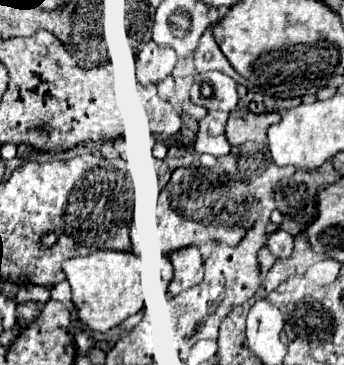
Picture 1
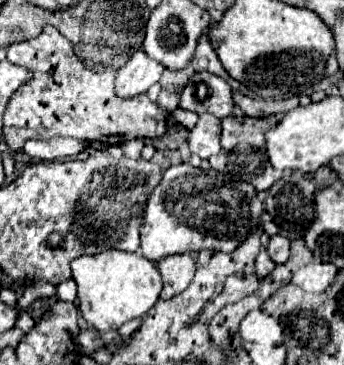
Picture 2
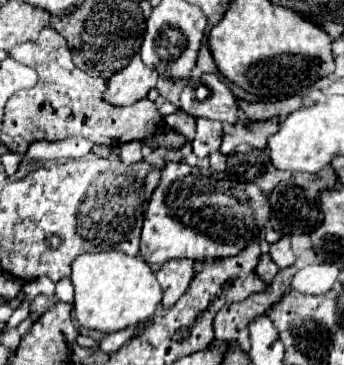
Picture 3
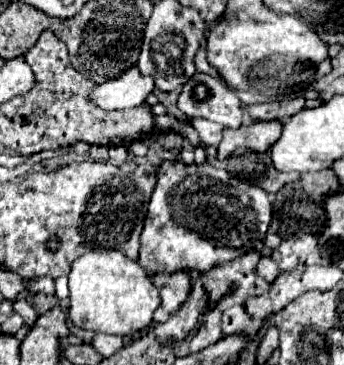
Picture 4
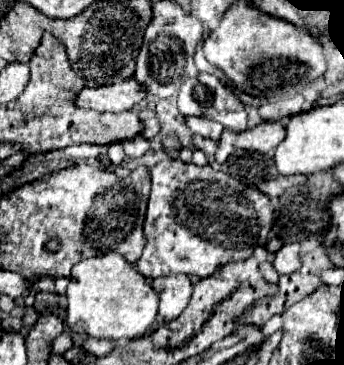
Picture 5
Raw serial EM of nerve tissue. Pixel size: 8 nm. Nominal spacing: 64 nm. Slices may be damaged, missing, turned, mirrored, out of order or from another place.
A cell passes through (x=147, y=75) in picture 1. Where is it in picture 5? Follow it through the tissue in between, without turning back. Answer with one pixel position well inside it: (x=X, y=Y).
(x=127, y=95)

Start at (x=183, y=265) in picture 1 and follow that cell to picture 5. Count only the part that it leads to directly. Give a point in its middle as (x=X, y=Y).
(x=175, y=291)

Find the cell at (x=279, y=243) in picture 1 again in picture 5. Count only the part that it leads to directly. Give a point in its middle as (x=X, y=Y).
(x=288, y=260)

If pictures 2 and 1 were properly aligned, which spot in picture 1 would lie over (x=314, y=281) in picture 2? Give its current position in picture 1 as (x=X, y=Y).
(x=320, y=280)

